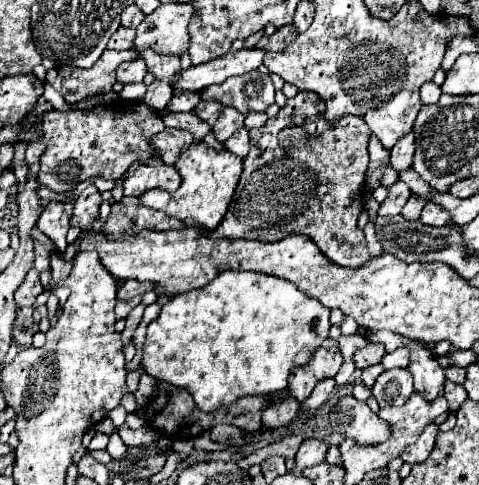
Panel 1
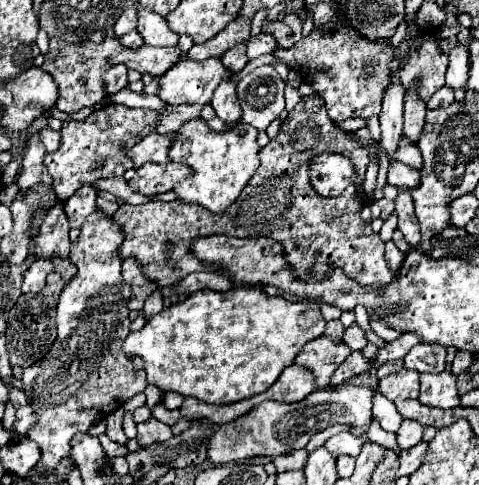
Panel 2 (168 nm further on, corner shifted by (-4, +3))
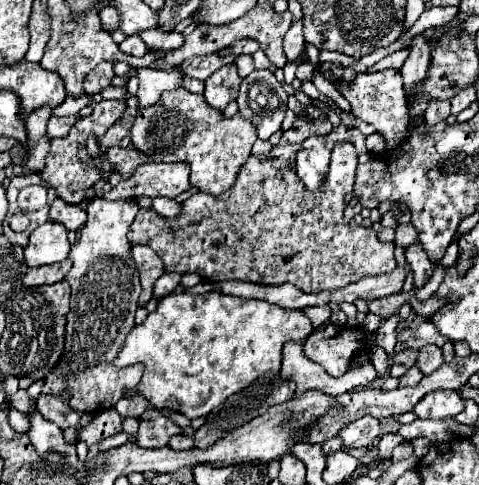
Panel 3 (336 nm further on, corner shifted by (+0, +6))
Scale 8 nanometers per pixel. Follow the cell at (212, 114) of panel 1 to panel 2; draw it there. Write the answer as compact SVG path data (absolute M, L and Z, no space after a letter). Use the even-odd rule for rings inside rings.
M200 104L168 105L168 107L162 111L162 117L160 117L160 123L158 123L158 127L156 127L156 133L178 131L184 123L188 123L188 121L200 117L202 109L203 105Z

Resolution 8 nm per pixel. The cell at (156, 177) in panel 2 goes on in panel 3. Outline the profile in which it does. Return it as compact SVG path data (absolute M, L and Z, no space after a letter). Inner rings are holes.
M184 162L144 164L138 166L136 174L132 174L128 180L122 180L110 192L106 192L104 198L108 200L120 200L132 196L178 198L182 192L190 190L188 176L190 168Z

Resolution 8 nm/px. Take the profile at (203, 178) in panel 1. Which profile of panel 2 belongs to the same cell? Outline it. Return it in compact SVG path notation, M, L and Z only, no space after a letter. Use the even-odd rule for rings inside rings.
M204 119L188 121L174 137L170 159L178 163L186 163L194 169L194 175L186 179L184 183L174 189L178 195L178 201L194 203L206 207L210 213L224 213L234 199L240 195L244 185L250 181L254 171L258 169L258 143L256 143L258 131L254 127L248 127L246 123L238 123L234 129L216 133L210 131Z

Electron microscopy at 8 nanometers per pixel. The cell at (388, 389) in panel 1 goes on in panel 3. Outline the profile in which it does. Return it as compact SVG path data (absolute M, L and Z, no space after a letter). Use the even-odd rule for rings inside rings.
M410 368L402 378L400 378L400 386L416 386L420 380L422 380L422 372L420 372L420 368Z

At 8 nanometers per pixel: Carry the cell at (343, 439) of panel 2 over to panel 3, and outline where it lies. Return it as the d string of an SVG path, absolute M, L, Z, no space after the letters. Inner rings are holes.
M364 416L360 420L350 422L350 426L338 432L338 436L342 438L346 448L364 448L380 436L380 420L372 416Z

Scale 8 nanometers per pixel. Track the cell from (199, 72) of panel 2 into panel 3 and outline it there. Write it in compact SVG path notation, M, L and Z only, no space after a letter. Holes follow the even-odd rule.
M142 68L136 70L136 78L138 78L138 108L146 108L152 104L160 102L162 92L168 90L176 90L182 86L182 72L174 70L174 72L162 72L162 70L152 70L152 68Z

